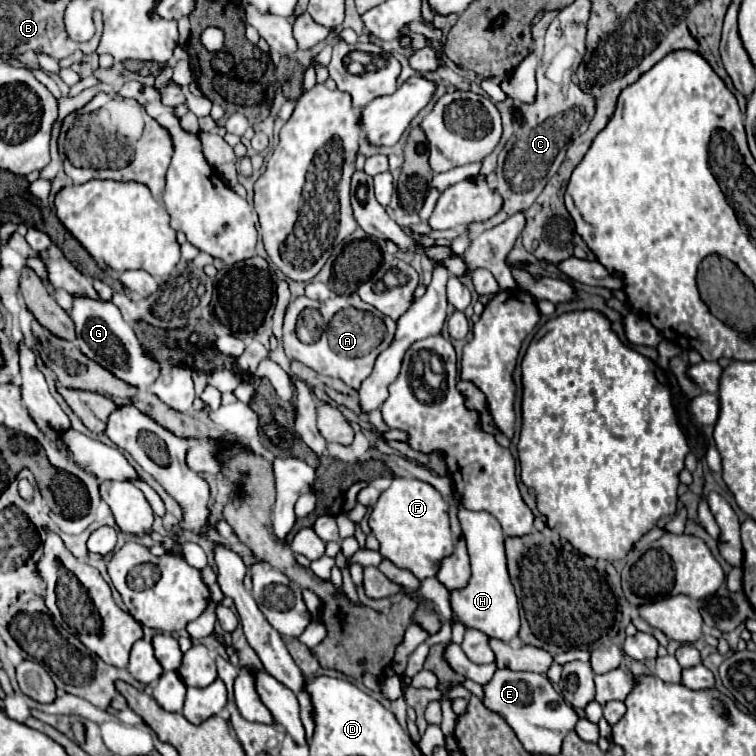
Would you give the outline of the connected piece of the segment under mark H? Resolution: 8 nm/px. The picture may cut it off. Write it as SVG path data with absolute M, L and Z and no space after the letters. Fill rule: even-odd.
M459 507L459 523L463 529L463 537L467 543L467 553L471 559L471 581L465 589L459 589L451 593L451 607L457 621L461 621L465 627L475 627L485 631L489 637L511 641L519 633L519 601L513 591L509 573L507 573L507 561L505 561L505 533L501 531L501 525L497 519L485 511L469 511L465 507Z

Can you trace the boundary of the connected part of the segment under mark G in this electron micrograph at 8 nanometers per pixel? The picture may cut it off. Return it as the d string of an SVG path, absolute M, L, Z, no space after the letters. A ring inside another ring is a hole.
M79 297L79 299L73 299L73 309L69 311L69 315L77 329L75 347L87 359L93 359L101 367L105 367L109 373L113 373L117 379L121 379L133 387L149 387L157 381L161 365L157 363L157 359L153 359L153 355L149 355L143 349L133 327L123 321L119 309L113 303Z

